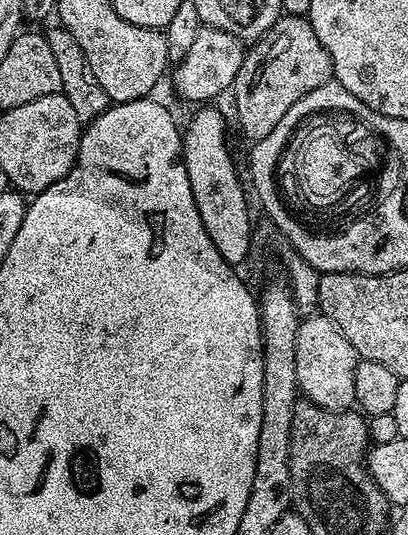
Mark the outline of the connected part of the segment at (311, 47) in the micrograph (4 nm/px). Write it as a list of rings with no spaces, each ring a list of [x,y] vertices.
[[[279,16],[277,22],[262,35],[254,48],[245,53],[234,79],[232,97],[238,111],[238,122],[250,142],[264,138],[276,130],[280,118],[312,90],[331,83],[334,67],[328,50],[316,38],[306,16]]]

